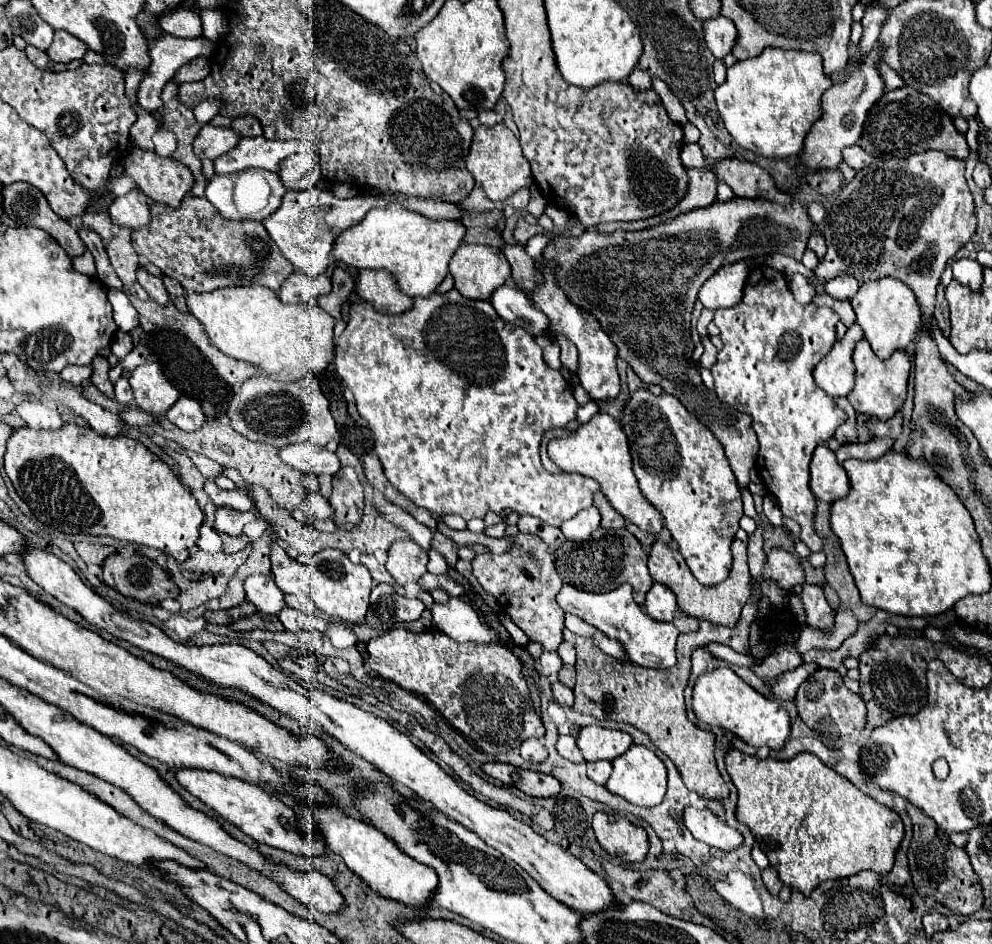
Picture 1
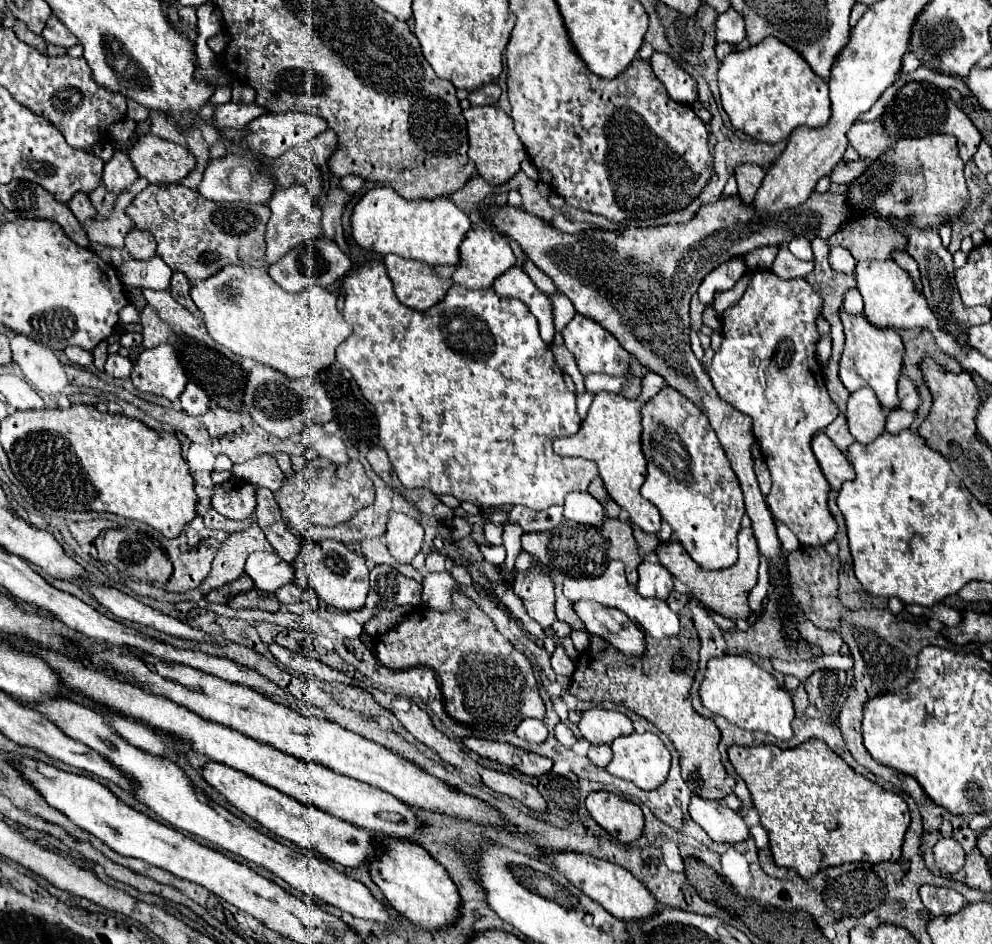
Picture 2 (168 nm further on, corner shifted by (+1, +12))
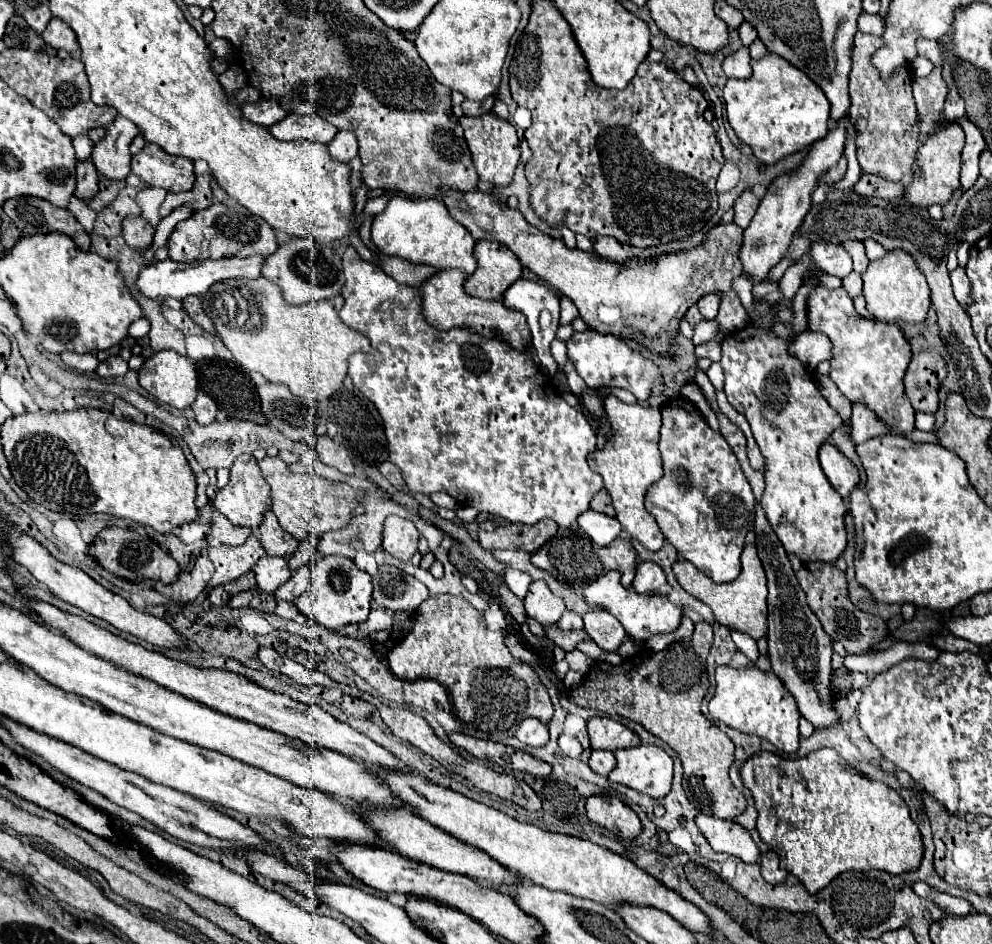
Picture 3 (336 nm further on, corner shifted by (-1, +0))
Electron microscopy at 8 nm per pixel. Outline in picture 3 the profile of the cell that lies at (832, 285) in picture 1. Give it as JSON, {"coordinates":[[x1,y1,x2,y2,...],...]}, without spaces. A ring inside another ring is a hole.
{"coordinates":[[822,242,812,244,810,246,810,256,816,262,816,266,826,274,846,278,852,272,852,260,842,246,822,244]]}

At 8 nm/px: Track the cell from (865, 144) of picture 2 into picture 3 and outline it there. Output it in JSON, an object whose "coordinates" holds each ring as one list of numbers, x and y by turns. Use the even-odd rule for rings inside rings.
{"coordinates":[[858,32,854,38,850,72,850,120,854,120,854,128,858,132,856,154,862,170,888,178,892,182,902,182,902,178,912,172,914,152,920,144,920,132,916,130,916,102,910,86,912,72,902,70,898,76,894,76,894,80,890,80,890,84,886,84,886,80,878,80,878,72,870,68,870,56,880,46,882,38,872,34]]}

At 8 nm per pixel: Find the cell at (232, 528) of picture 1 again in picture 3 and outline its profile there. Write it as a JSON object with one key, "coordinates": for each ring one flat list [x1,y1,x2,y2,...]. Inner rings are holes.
{"coordinates":[[238,456,238,462,234,462,234,468,230,468,230,482,218,490,214,498,214,506,218,512,222,512,234,526,246,526,256,528,262,522,264,512,270,508,270,486,262,478,258,462,254,456]]}

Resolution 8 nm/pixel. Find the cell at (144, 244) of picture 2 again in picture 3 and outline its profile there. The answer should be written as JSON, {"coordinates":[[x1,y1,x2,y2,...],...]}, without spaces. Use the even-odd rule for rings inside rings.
{"coordinates":[[138,216,138,218,126,220,122,236,124,236,126,244,130,244,130,248,134,248,134,250,146,250,146,248,152,246,154,228,148,224,148,220]]}

